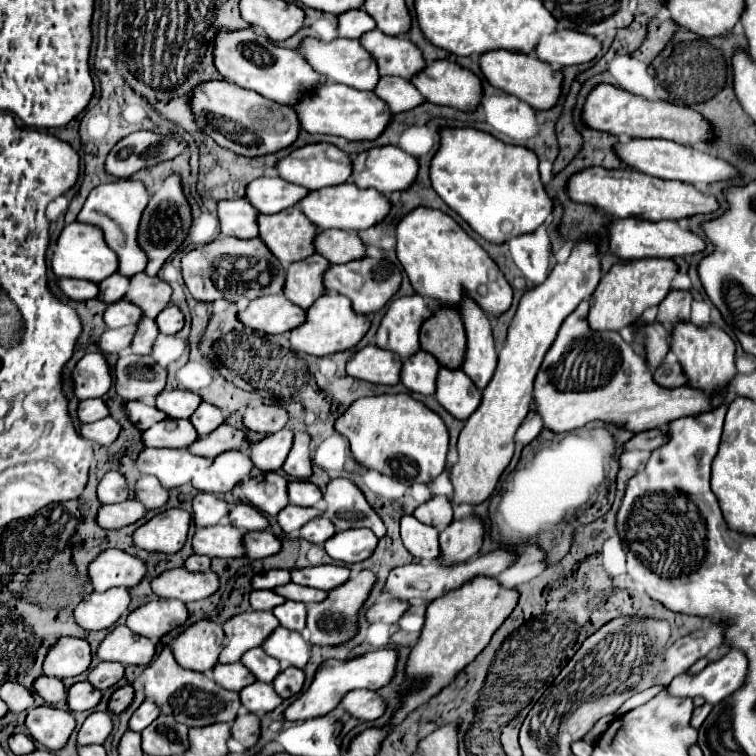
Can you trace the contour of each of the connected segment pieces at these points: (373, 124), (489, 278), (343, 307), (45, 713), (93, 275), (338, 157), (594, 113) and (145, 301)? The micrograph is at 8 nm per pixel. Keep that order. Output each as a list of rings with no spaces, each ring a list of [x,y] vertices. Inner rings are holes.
[[[325,83],[321,85],[321,89],[313,89],[313,93],[309,93],[309,97],[301,97],[299,105],[295,105],[293,109],[301,127],[307,133],[339,135],[349,141],[375,139],[377,135],[381,135],[389,121],[387,105],[381,99],[377,99],[373,91],[357,91],[341,83]]]
[[[413,209],[413,211],[409,211],[397,223],[397,229],[395,231],[397,231],[397,259],[401,261],[403,269],[407,271],[409,281],[411,281],[411,285],[413,285],[413,289],[417,293],[427,295],[427,297],[431,297],[435,301],[443,301],[443,303],[449,303],[449,305],[453,305],[453,303],[459,305],[461,303],[461,289],[467,289],[469,295],[487,313],[499,315],[499,313],[503,313],[503,311],[507,311],[511,307],[511,299],[513,299],[511,285],[507,283],[507,279],[503,277],[503,273],[495,265],[495,261],[447,213],[443,213],[439,209]]]
[[[323,293],[309,307],[305,317],[307,317],[307,321],[303,321],[303,325],[289,331],[289,343],[295,351],[303,351],[303,353],[317,355],[317,357],[351,349],[355,343],[361,341],[361,337],[367,333],[367,329],[371,325],[367,317],[357,315],[351,309],[351,301],[347,297],[337,295],[337,293]]]
[[[41,705],[27,713],[25,725],[35,741],[49,751],[57,751],[67,743],[71,731],[75,729],[75,719],[67,709]]]
[[[75,221],[71,225],[65,225],[65,229],[61,231],[61,235],[53,247],[51,271],[57,277],[73,277],[73,279],[87,279],[87,281],[101,283],[103,279],[107,279],[109,275],[113,275],[117,271],[117,257],[105,245],[101,229]]]
[[[313,143],[291,151],[275,165],[281,179],[309,191],[339,185],[351,175],[351,159],[331,143]]]
[[[609,83],[595,85],[591,89],[591,93],[585,97],[581,121],[585,127],[605,131],[615,137],[621,137],[621,135],[659,137],[659,139],[669,139],[675,143],[687,143],[687,145],[707,141],[711,135],[709,123],[699,113],[695,113],[691,107],[673,105],[667,101],[653,101],[643,95],[635,95],[635,93],[629,93],[621,87],[609,85]]]
[[[137,273],[129,279],[129,293],[125,293],[125,299],[135,303],[143,311],[143,315],[155,319],[159,311],[163,311],[169,303],[171,287],[159,277],[147,277],[145,273]]]

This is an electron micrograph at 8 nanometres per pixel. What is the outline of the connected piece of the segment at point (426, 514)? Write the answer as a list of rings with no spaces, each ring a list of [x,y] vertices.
[[[435,495],[429,501],[425,501],[423,505],[419,505],[413,515],[425,525],[433,525],[437,529],[443,529],[453,521],[451,499],[445,495]]]

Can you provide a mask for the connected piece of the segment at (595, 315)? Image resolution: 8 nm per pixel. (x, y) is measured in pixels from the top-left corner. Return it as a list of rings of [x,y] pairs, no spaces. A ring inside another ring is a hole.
[[[641,259],[631,261],[631,265],[615,263],[607,275],[603,275],[589,303],[589,327],[593,331],[621,331],[623,327],[635,325],[645,309],[659,305],[671,291],[671,279],[677,271],[677,265],[671,259]]]

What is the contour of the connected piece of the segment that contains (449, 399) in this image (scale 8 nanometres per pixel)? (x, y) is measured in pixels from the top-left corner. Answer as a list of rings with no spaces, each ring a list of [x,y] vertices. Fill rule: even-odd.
[[[461,367],[439,369],[435,397],[457,419],[467,419],[481,403],[481,391],[473,385]]]

